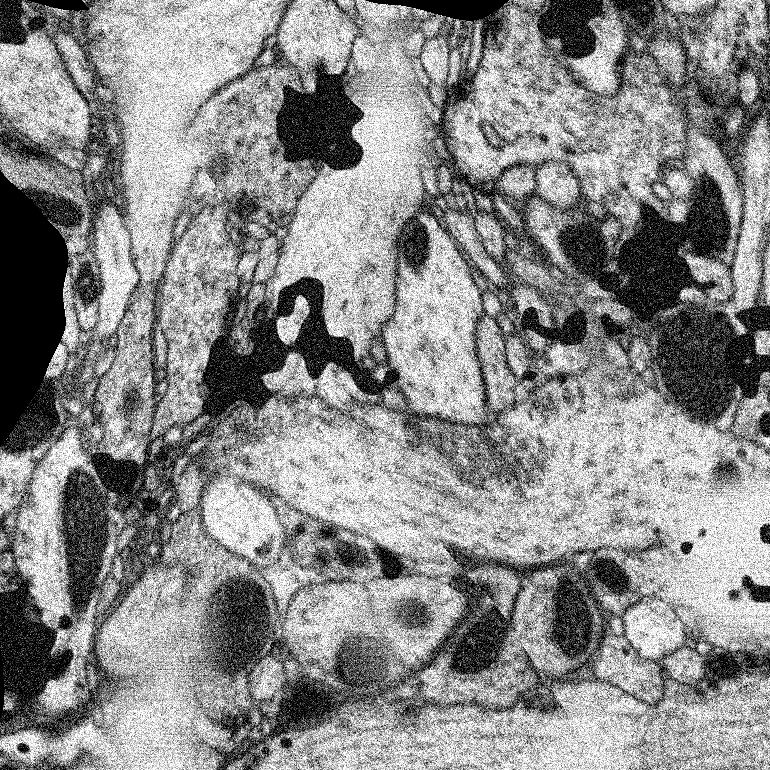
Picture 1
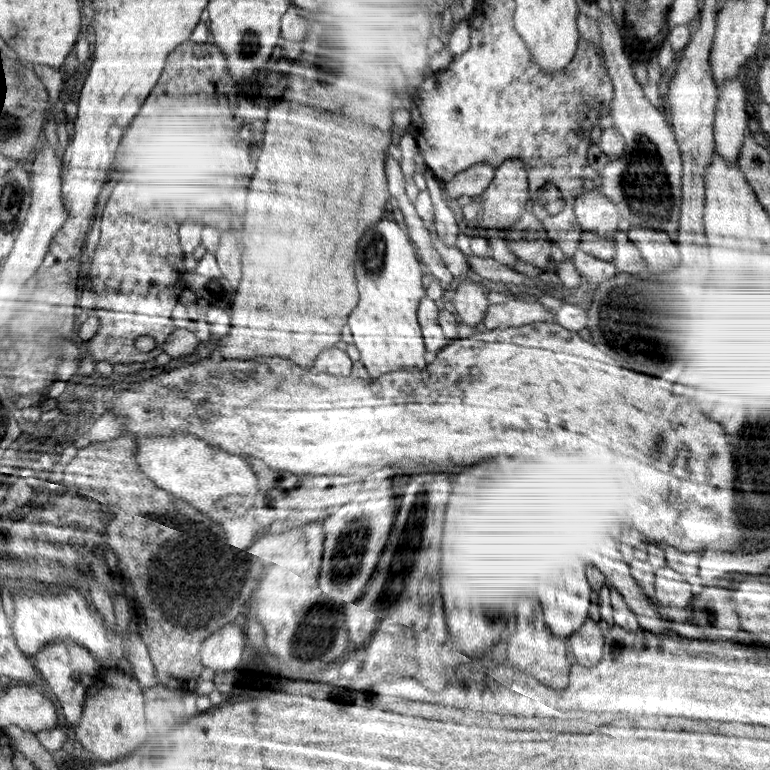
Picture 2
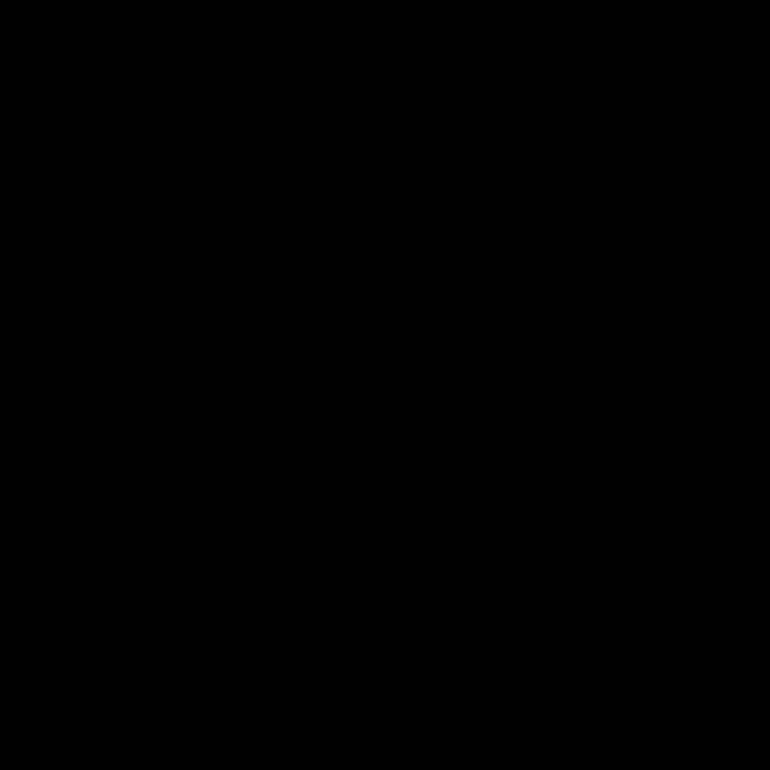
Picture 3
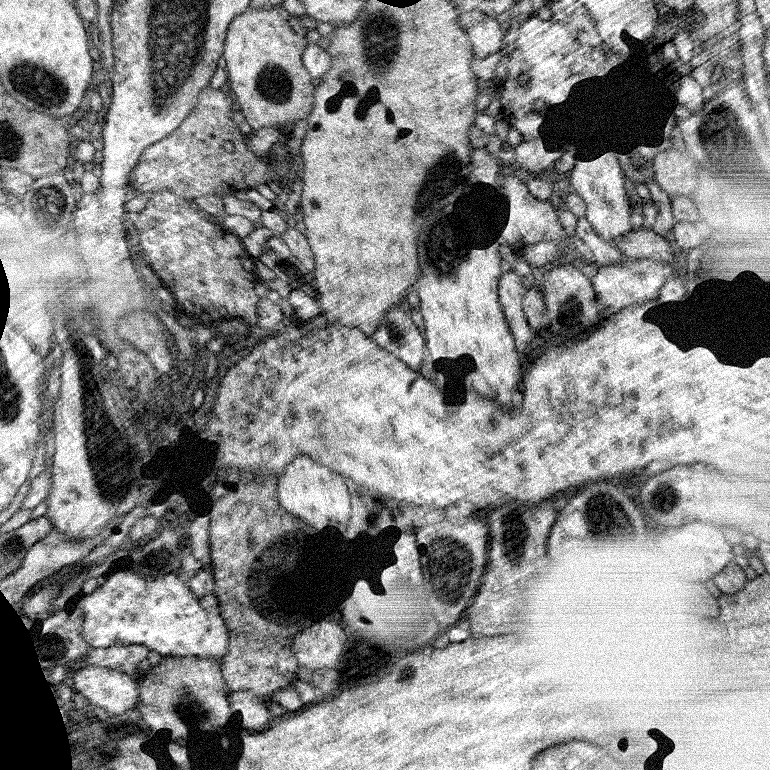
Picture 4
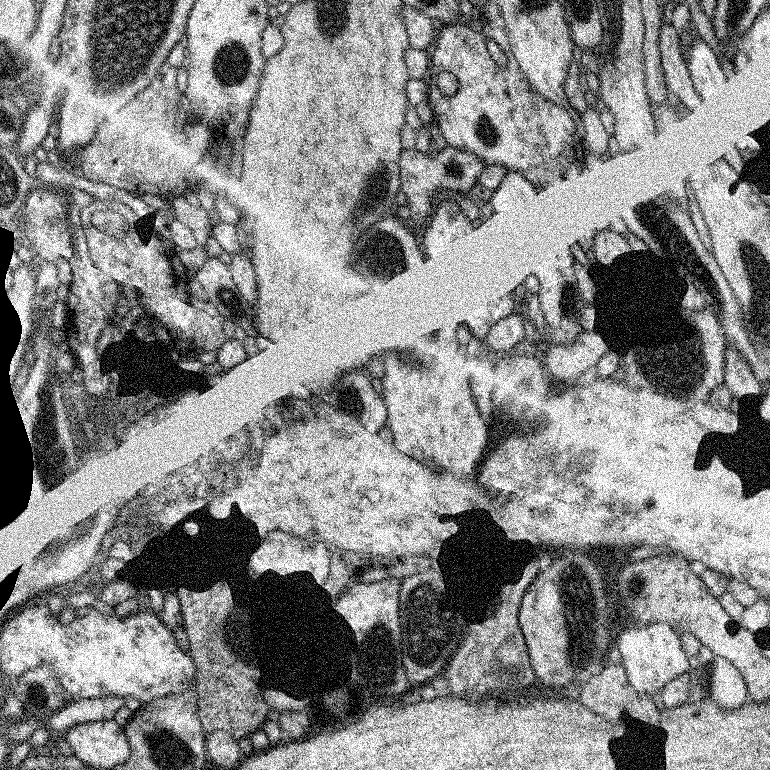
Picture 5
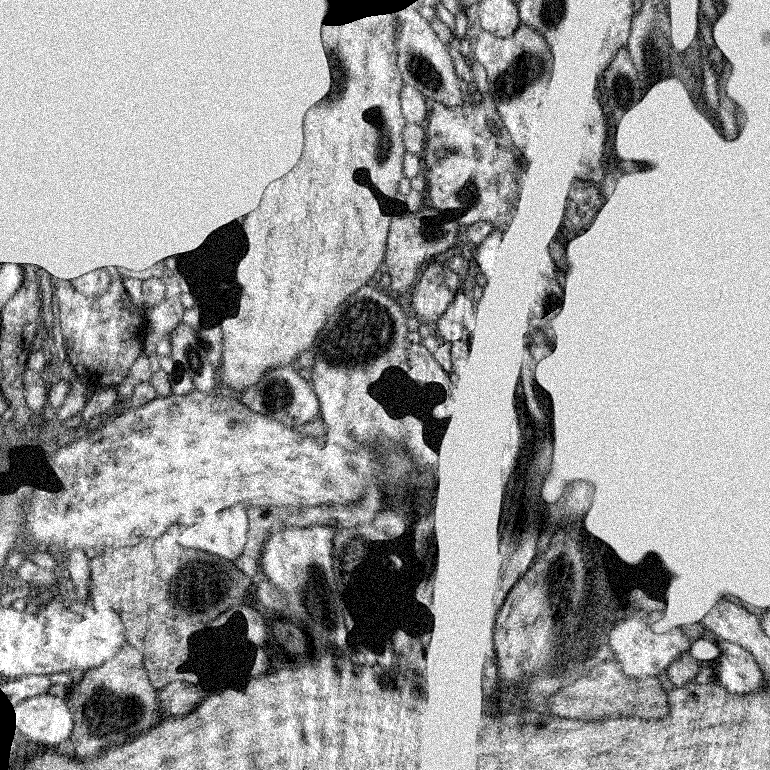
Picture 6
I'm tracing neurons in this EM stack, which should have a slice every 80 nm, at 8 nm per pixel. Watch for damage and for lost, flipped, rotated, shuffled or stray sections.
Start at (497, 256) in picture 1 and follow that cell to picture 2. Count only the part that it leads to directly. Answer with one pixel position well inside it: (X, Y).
(446, 229)

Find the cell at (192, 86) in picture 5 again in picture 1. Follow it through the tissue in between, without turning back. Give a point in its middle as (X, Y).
(316, 33)

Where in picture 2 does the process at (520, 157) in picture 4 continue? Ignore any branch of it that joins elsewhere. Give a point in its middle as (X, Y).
(474, 182)

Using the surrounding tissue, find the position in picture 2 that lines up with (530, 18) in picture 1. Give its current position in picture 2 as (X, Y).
(512, 2)

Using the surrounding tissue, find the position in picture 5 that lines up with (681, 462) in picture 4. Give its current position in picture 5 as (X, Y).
(657, 553)

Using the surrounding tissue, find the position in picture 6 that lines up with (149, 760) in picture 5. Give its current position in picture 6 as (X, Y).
(90, 732)

